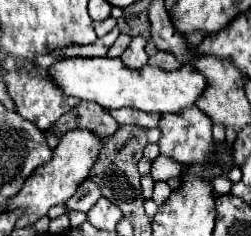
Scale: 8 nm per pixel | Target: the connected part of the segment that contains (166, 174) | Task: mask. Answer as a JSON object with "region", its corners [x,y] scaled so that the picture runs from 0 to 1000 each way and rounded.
{"region":[[[629,661],[606,686],[598,737],[614,746],[614,763],[669,763],[685,746],[717,746],[725,737],[725,695],[709,678],[685,678],[685,669],[661,669],[661,661]]]}

